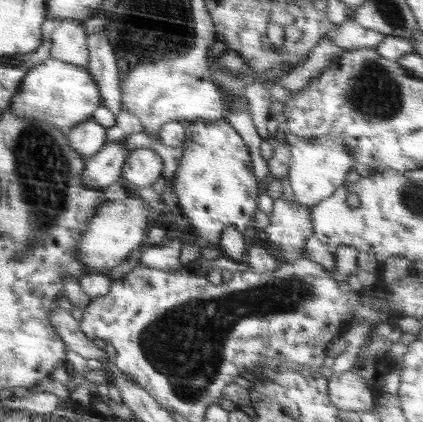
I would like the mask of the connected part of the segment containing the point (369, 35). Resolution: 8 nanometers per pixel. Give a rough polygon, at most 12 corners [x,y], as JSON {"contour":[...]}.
{"contour":[[353,19],[325,38],[345,49],[376,48],[385,35]]}

